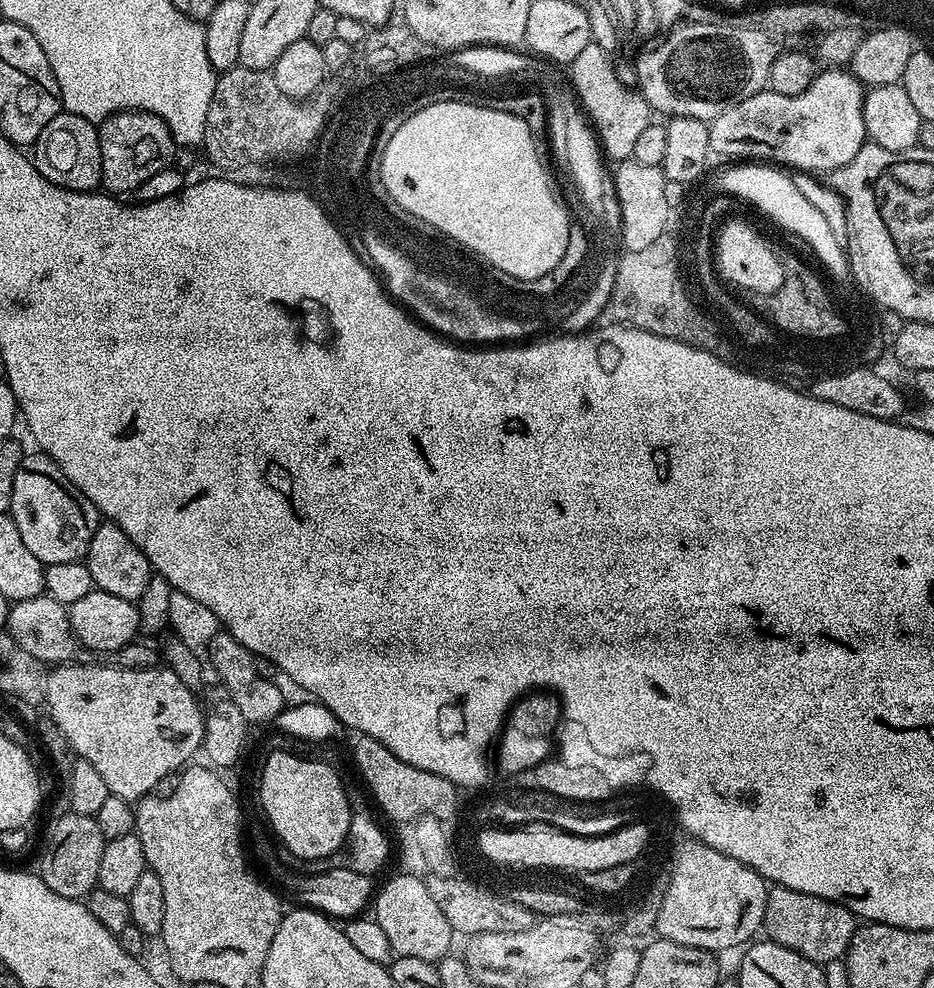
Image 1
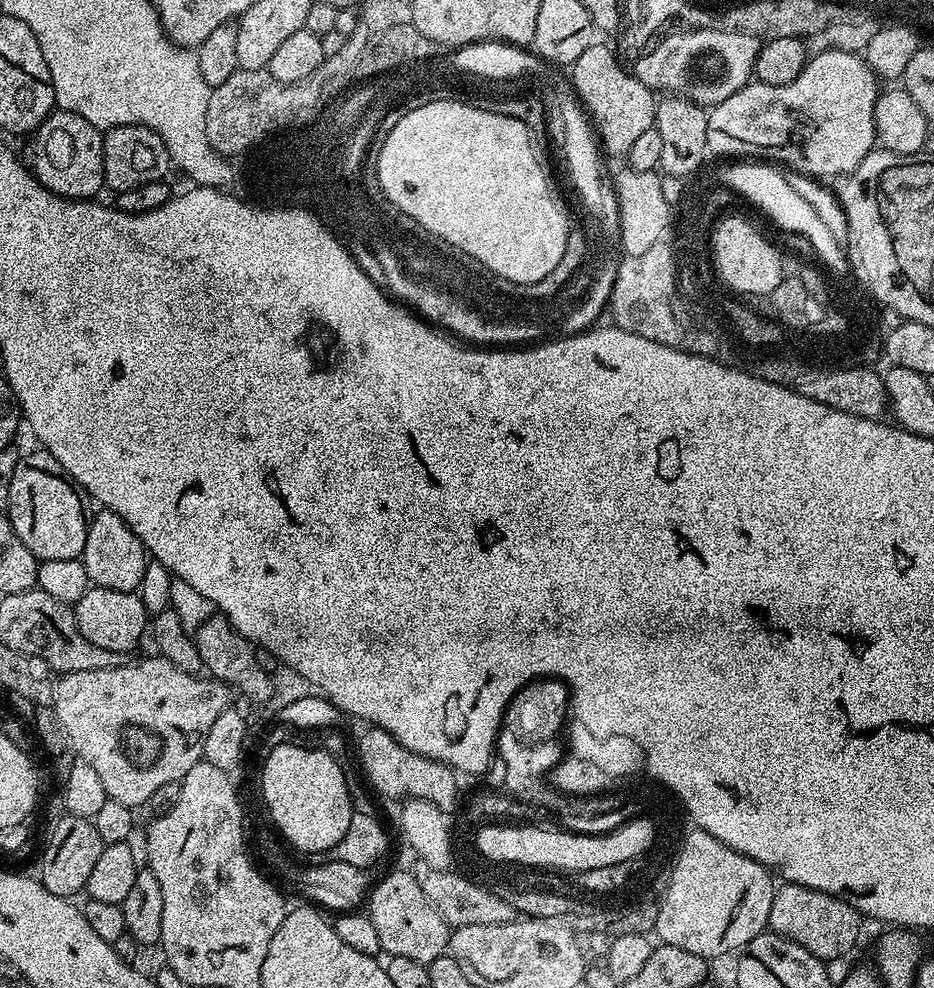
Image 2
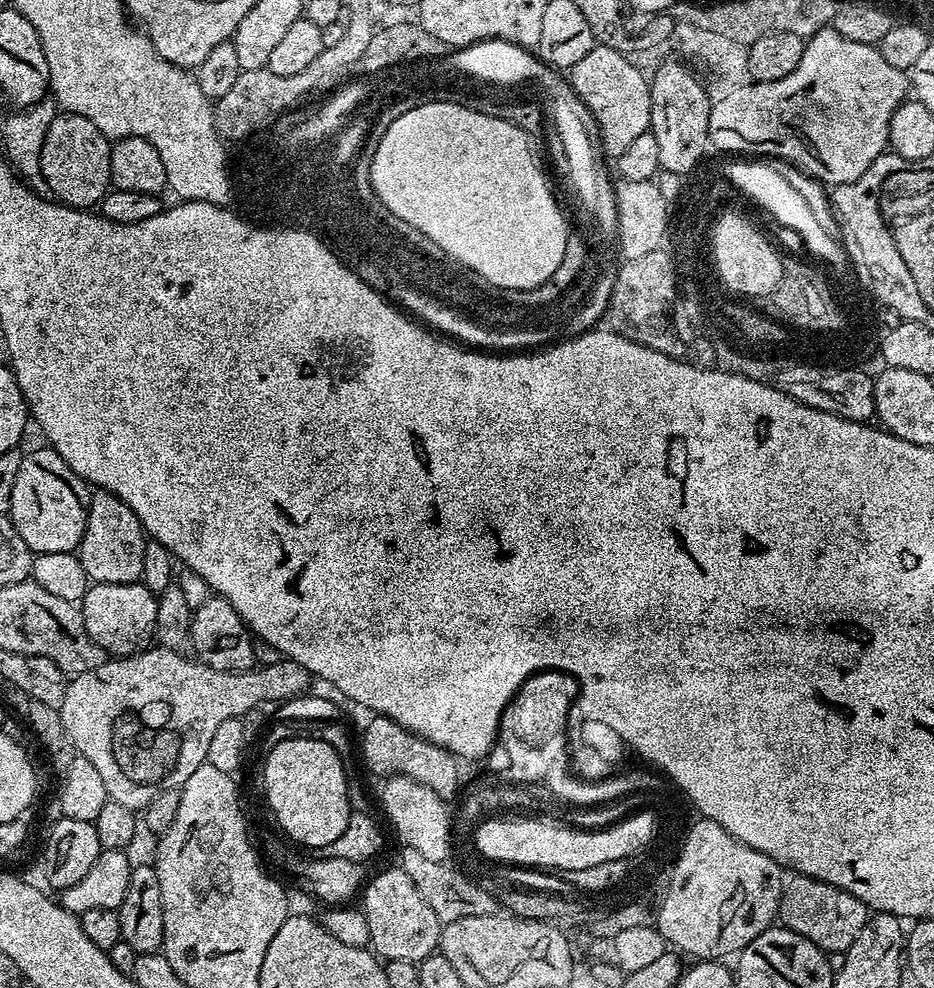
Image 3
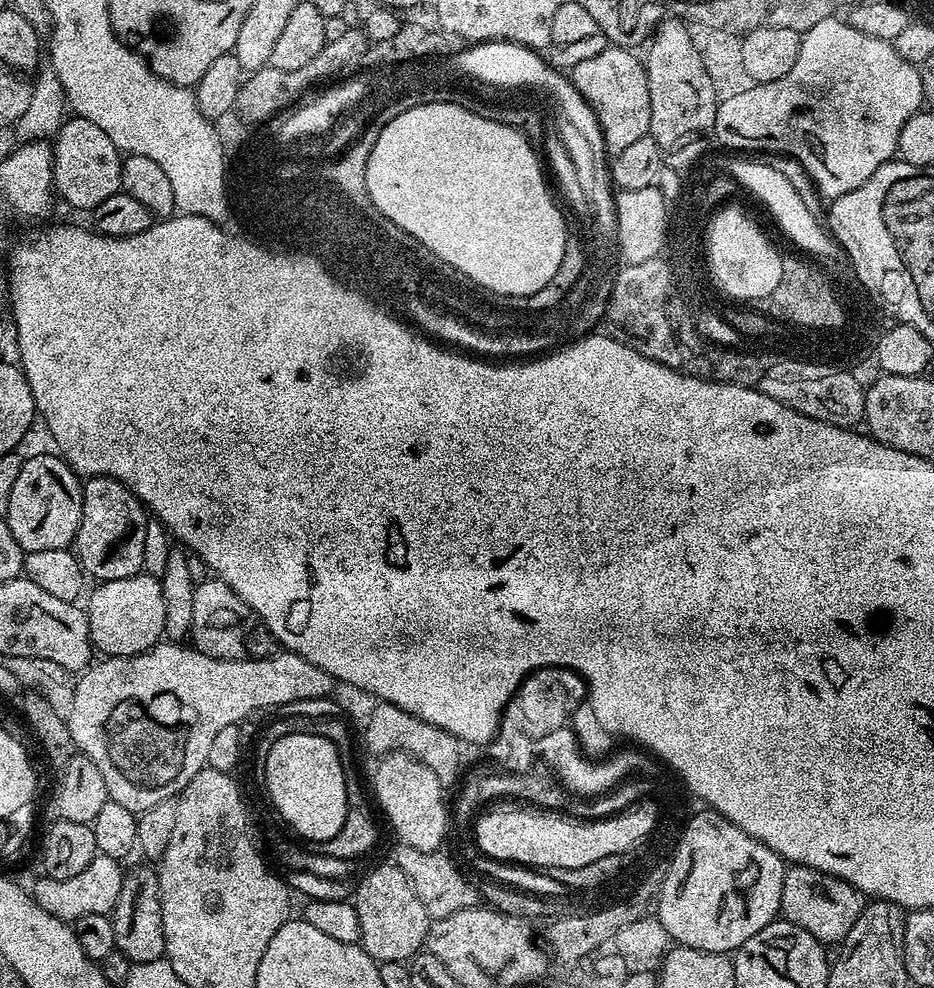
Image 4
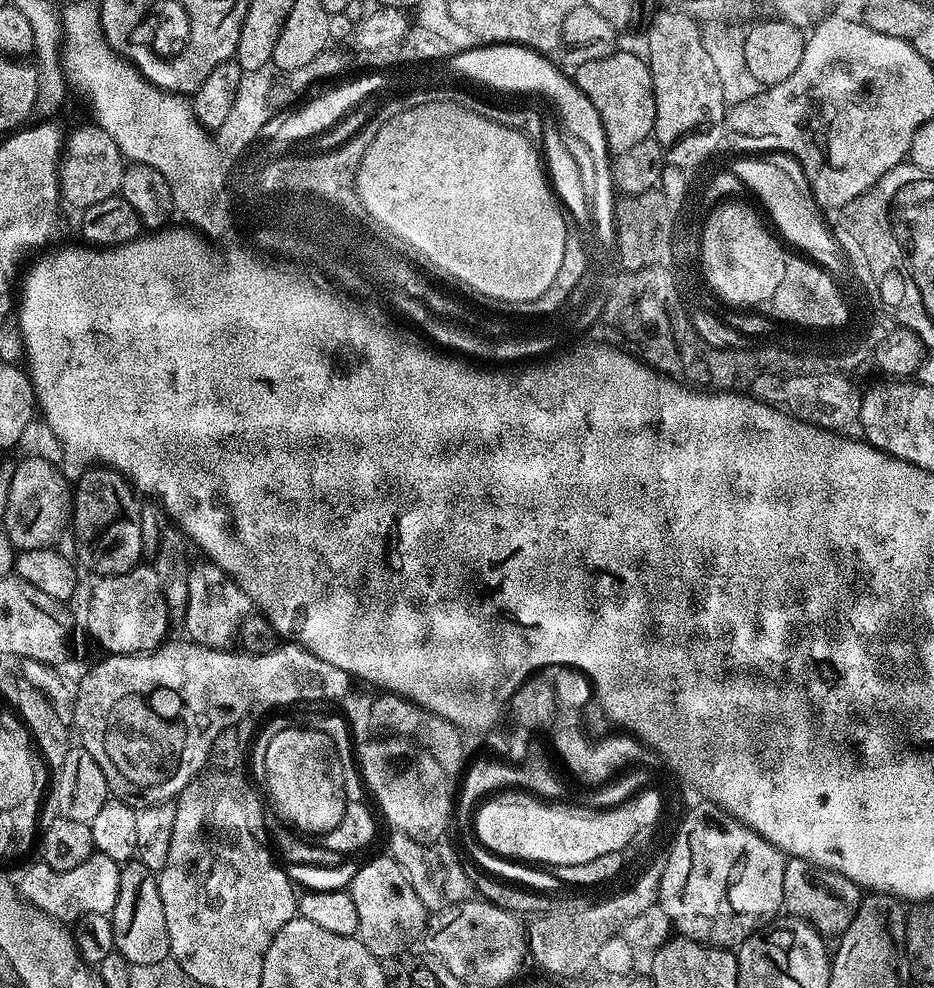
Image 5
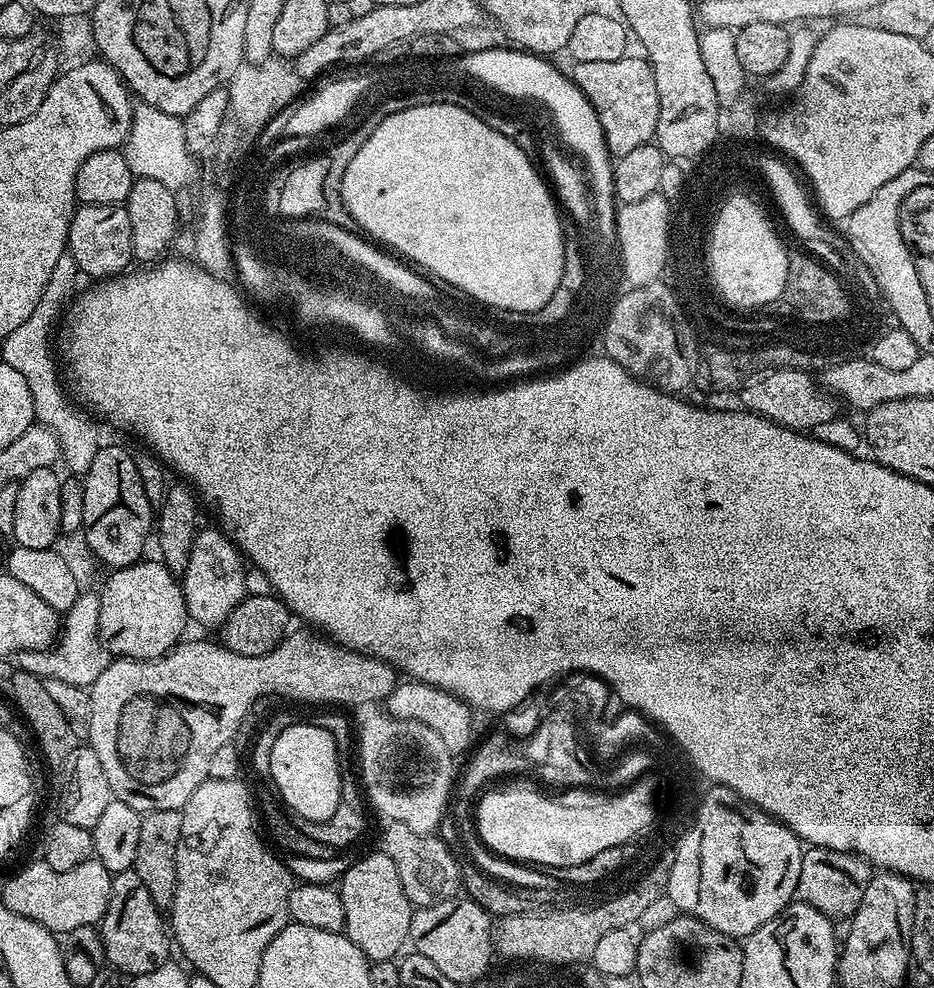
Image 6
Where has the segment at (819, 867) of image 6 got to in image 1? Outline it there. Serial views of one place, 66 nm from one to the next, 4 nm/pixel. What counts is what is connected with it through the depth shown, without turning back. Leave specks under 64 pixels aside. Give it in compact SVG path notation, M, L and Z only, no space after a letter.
M769 887L762 925L763 935L778 946L786 946L786 950L794 950L794 954L802 954L802 958L810 962L823 966L831 960L841 959L847 952L857 927L857 917L852 915L849 908L814 898L810 894L802 894L798 890Z

